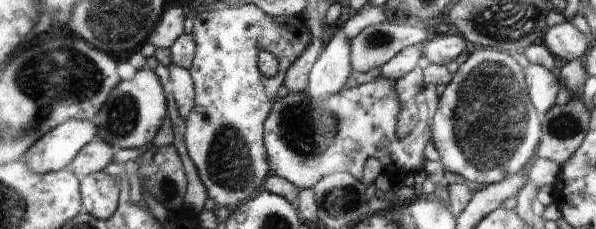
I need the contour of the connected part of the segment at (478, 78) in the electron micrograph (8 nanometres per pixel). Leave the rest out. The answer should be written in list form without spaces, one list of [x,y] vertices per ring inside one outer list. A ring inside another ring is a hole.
[[[482,47],[469,54],[468,60],[458,68],[444,89],[440,102],[434,100],[434,122],[430,128],[434,130],[434,146],[440,152],[444,170],[460,174],[472,182],[472,187],[478,188],[480,184],[493,185],[512,174],[518,174],[528,160],[532,160],[530,156],[541,144],[543,131],[534,112],[537,107],[533,106],[528,84],[524,84],[524,80],[525,70],[504,51]]]

